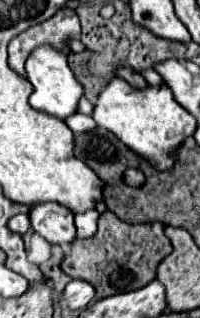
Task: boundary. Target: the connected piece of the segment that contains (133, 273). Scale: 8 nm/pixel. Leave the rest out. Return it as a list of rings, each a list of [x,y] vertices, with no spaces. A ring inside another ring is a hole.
[[[106,211],[100,215],[98,233],[92,239],[76,239],[70,247],[70,255],[62,261],[62,271],[72,279],[88,281],[96,287],[96,295],[110,297],[116,293],[136,291],[156,279],[156,269],[164,257],[172,253],[172,245],[164,235],[162,223],[128,225],[116,215]]]

